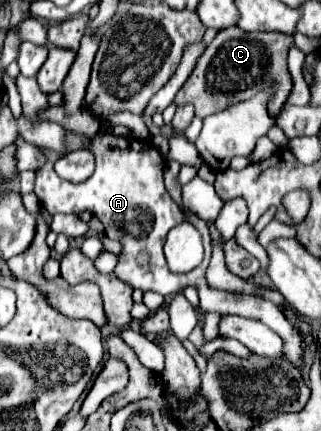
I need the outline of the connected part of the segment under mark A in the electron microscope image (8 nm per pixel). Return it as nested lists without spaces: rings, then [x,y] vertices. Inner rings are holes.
[[[66,130],[66,138],[64,138],[64,154],[76,152],[76,150],[88,150],[92,152],[94,160],[96,160],[96,170],[94,174],[79,184],[60,180],[58,174],[54,172],[54,162],[63,154],[58,155],[56,150],[44,148],[40,146],[40,152],[46,156],[46,164],[42,168],[36,170],[36,184],[34,184],[34,194],[38,196],[38,200],[42,202],[42,206],[50,212],[50,214],[92,212],[102,224],[104,224],[104,232],[108,238],[118,240],[122,244],[122,256],[118,260],[116,266],[116,276],[130,284],[132,288],[140,288],[140,290],[152,290],[158,292],[162,296],[168,294],[176,294],[180,288],[186,286],[196,286],[198,294],[200,294],[200,306],[206,312],[218,312],[218,314],[238,314],[238,316],[252,316],[258,318],[262,322],[266,322],[282,340],[286,350],[288,360],[294,366],[302,366],[304,364],[304,350],[302,350],[302,336],[300,332],[290,326],[290,322],[284,318],[284,314],[280,312],[280,308],[276,304],[272,304],[270,300],[262,300],[262,298],[250,298],[250,296],[234,296],[234,294],[226,294],[226,290],[216,290],[210,288],[206,284],[206,268],[210,262],[210,234],[206,228],[206,222],[196,218],[190,218],[190,224],[194,224],[194,228],[202,234],[204,240],[204,260],[200,266],[196,266],[190,274],[174,274],[170,272],[162,246],[166,242],[166,234],[170,228],[178,226],[180,222],[184,222],[182,212],[178,210],[178,206],[172,202],[172,198],[168,196],[166,188],[164,188],[164,158],[162,154],[154,148],[152,142],[148,140],[136,140],[136,138],[116,138],[108,132],[96,132],[90,138],[84,138],[82,134],[76,134],[72,130]]]

